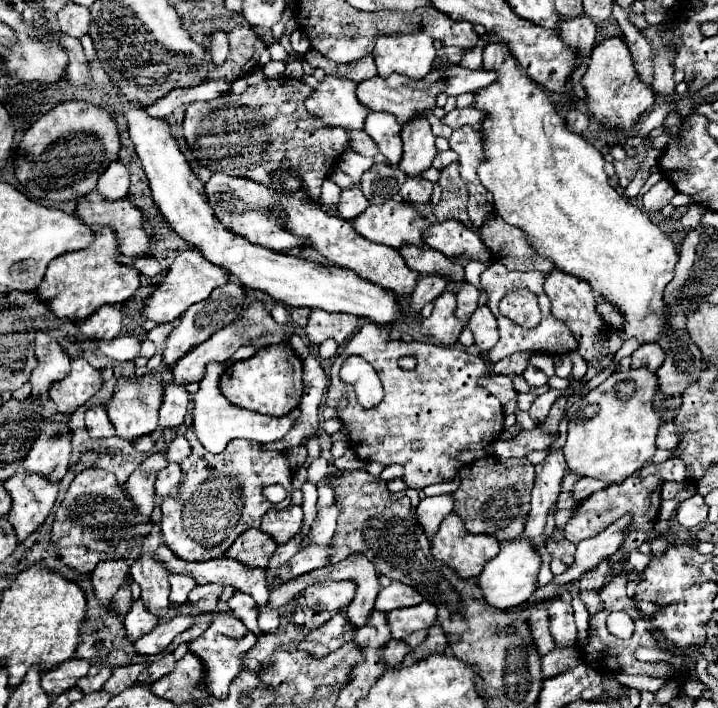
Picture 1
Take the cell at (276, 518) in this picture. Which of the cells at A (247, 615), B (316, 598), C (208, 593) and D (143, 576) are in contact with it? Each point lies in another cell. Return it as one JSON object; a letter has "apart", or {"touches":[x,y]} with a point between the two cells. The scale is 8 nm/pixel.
{"A":"apart","B":"apart","C":"apart","D":"apart"}

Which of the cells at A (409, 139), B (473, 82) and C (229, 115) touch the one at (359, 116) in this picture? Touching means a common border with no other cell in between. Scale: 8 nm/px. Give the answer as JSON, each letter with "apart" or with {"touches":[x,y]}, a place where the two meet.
{"A":"apart","B":"apart","C":{"touches":[320,118]}}

